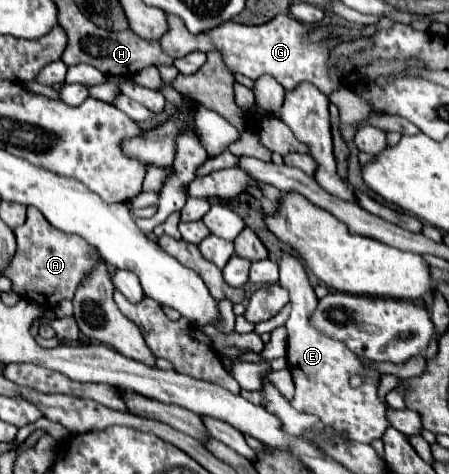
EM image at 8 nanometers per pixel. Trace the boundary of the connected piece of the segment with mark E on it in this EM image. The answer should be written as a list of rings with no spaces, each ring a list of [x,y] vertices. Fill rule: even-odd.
[[[282,253],[280,283],[290,291],[290,305],[292,305],[290,319],[286,321],[286,329],[288,329],[286,361],[296,385],[296,395],[292,399],[292,405],[298,411],[318,415],[320,417],[320,423],[316,425],[318,429],[330,425],[338,431],[346,431],[350,439],[362,441],[362,443],[380,439],[388,427],[388,421],[384,417],[386,405],[378,401],[378,395],[376,395],[380,373],[370,367],[364,367],[360,359],[354,353],[350,353],[350,349],[346,349],[346,345],[342,345],[340,341],[324,337],[316,329],[312,329],[308,315],[316,309],[318,297],[308,281],[306,267],[298,255]],[[354,373],[366,373],[366,383],[358,389],[352,389],[348,383],[348,377]]]

